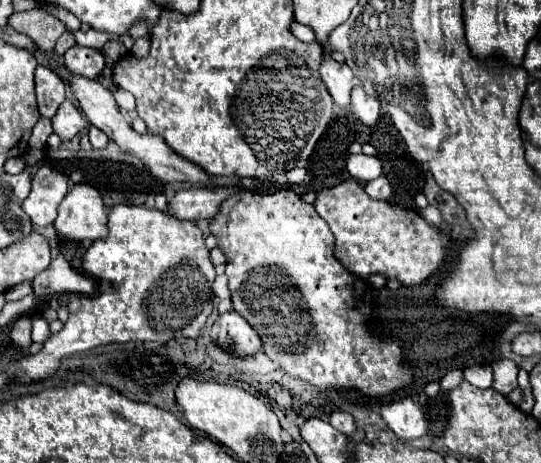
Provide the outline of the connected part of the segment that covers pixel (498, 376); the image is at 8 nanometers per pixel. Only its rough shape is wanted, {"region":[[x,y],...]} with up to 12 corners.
{"region":[[498,359],[492,389],[508,395],[518,387],[516,363]]}

